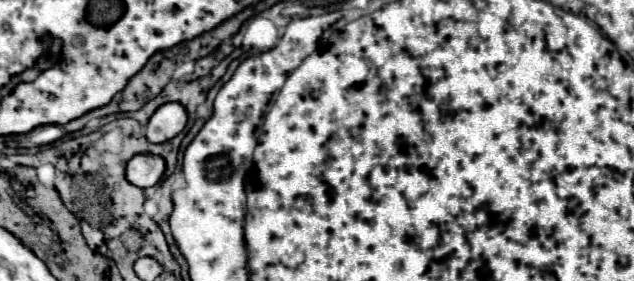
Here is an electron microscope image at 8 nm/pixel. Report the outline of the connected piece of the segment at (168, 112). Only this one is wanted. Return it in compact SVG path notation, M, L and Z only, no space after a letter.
M170 102L166 106L160 106L152 114L152 118L146 126L146 138L154 144L168 142L184 130L186 120L188 120L186 110L184 110L184 106L178 106L178 102Z

